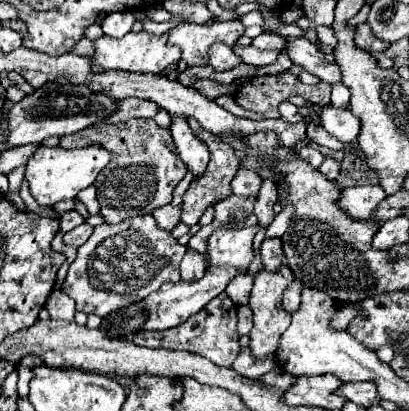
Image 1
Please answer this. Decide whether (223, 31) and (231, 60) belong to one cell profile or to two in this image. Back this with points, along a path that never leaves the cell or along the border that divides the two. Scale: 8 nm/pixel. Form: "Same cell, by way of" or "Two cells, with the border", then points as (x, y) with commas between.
Two cells, with the border (211, 66), (211, 64), (209, 63), (208, 50), (211, 49), (213, 45), (216, 45), (217, 43), (224, 43), (230, 46), (234, 46)

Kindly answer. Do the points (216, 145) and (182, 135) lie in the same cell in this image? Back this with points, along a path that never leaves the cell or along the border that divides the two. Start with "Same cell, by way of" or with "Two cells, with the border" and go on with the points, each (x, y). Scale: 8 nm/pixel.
Two cells, with the border (187, 117), (192, 132), (204, 144), (207, 144), (209, 150), (207, 168), (203, 171), (203, 174), (195, 177)

